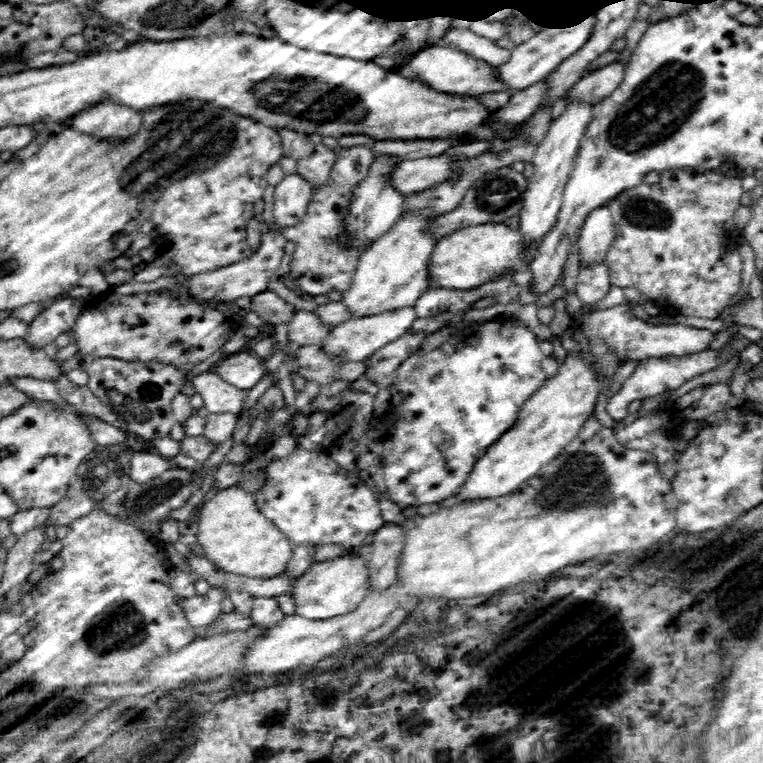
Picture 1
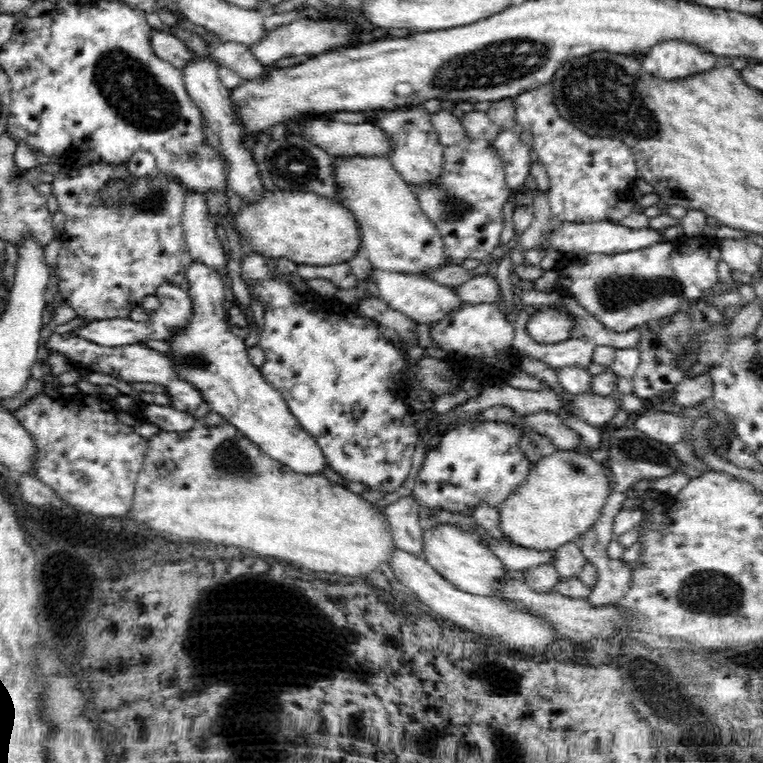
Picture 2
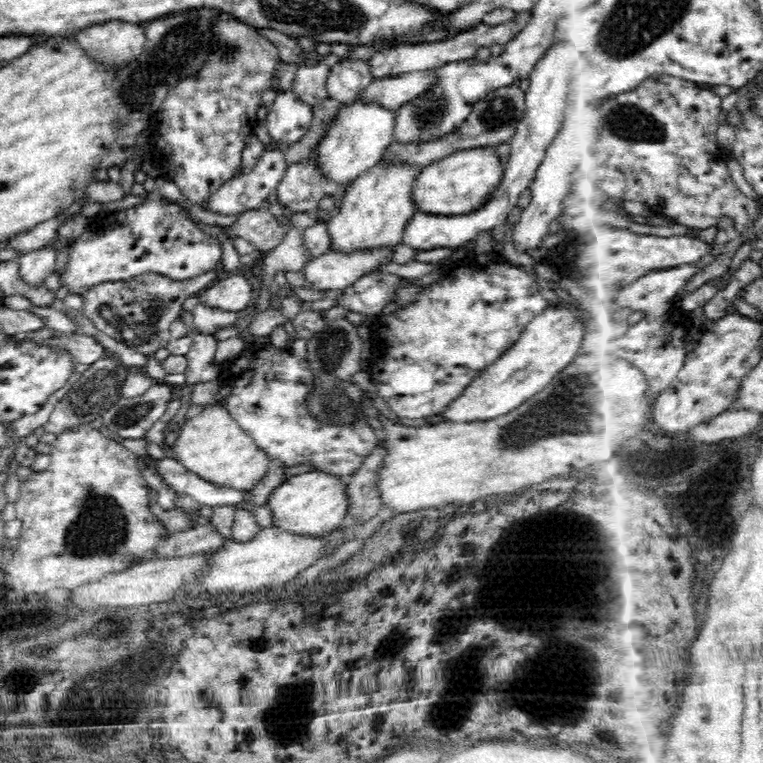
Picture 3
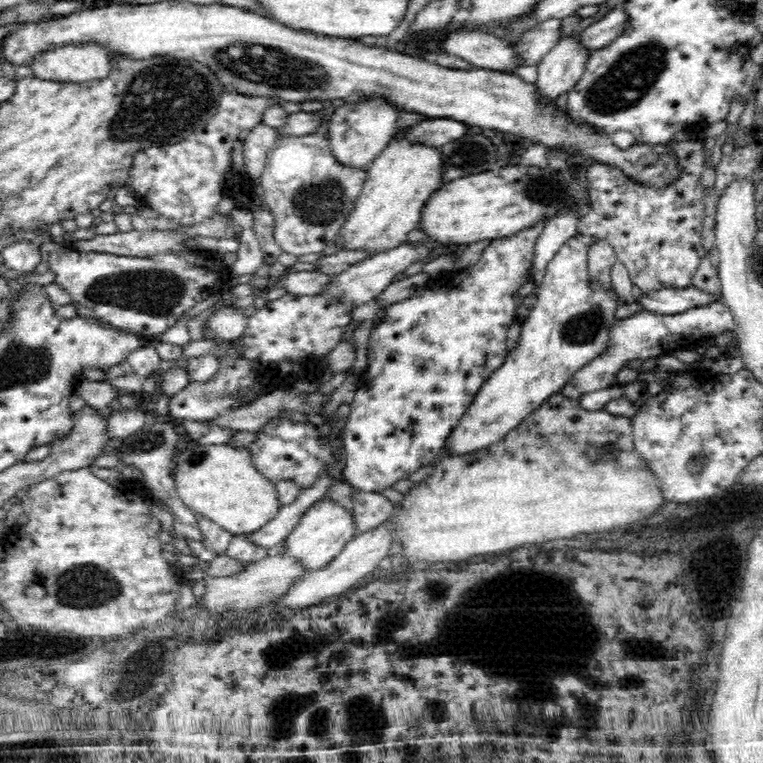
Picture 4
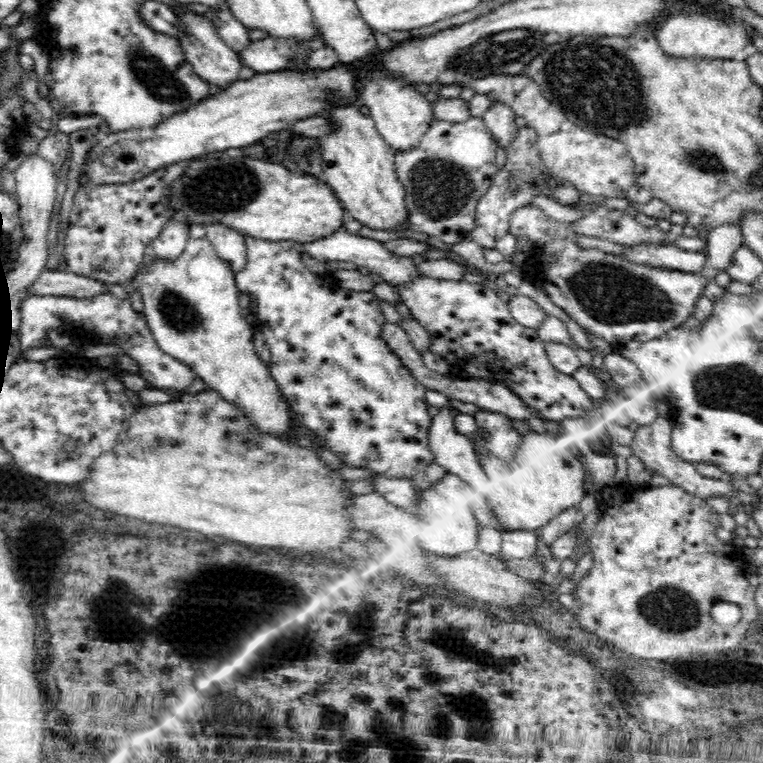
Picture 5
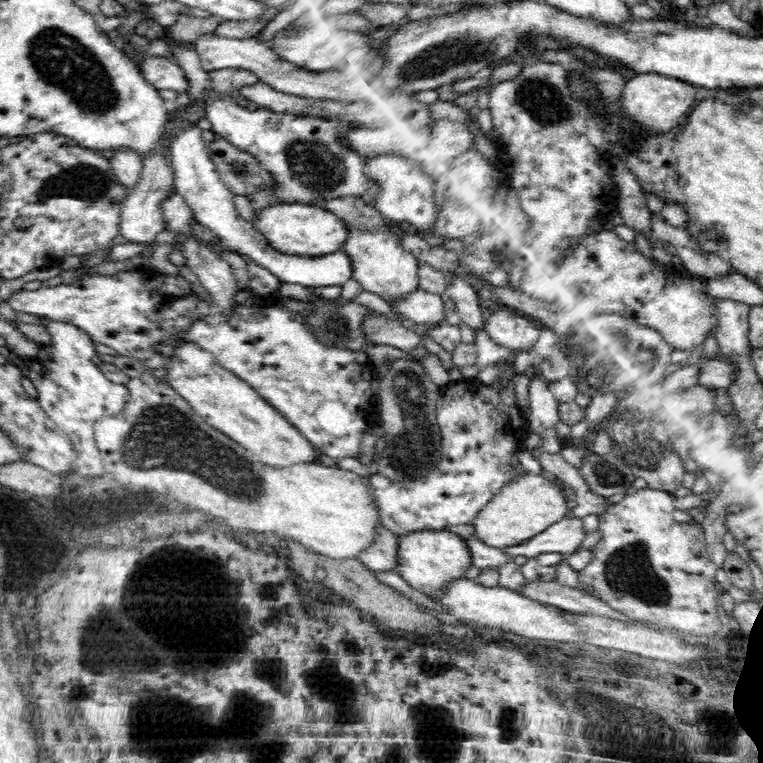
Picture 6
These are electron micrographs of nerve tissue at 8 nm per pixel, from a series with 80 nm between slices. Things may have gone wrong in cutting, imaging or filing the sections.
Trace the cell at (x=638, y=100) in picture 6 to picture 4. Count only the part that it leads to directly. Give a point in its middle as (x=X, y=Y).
(x=71, y=64)

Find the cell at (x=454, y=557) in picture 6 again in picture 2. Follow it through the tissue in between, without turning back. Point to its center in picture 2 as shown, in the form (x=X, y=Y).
(x=463, y=561)

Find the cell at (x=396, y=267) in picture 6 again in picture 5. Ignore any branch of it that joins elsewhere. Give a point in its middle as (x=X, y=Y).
(x=355, y=163)

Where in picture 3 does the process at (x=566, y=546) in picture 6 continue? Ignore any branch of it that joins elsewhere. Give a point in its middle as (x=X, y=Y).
(x=183, y=481)

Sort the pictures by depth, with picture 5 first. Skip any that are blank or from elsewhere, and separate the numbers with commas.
5, 4, 2, 1, 3, 6

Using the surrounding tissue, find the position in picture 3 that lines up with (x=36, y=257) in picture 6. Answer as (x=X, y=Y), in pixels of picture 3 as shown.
(x=671, y=206)

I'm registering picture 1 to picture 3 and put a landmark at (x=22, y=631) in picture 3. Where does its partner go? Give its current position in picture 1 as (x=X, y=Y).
(x=43, y=721)

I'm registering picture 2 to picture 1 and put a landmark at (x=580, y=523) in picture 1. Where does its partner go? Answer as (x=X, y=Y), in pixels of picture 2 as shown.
(x=234, y=506)

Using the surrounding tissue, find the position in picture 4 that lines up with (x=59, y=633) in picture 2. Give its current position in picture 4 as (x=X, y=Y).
(x=713, y=615)

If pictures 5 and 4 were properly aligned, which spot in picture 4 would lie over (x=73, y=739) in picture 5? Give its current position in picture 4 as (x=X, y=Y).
(x=683, y=759)

